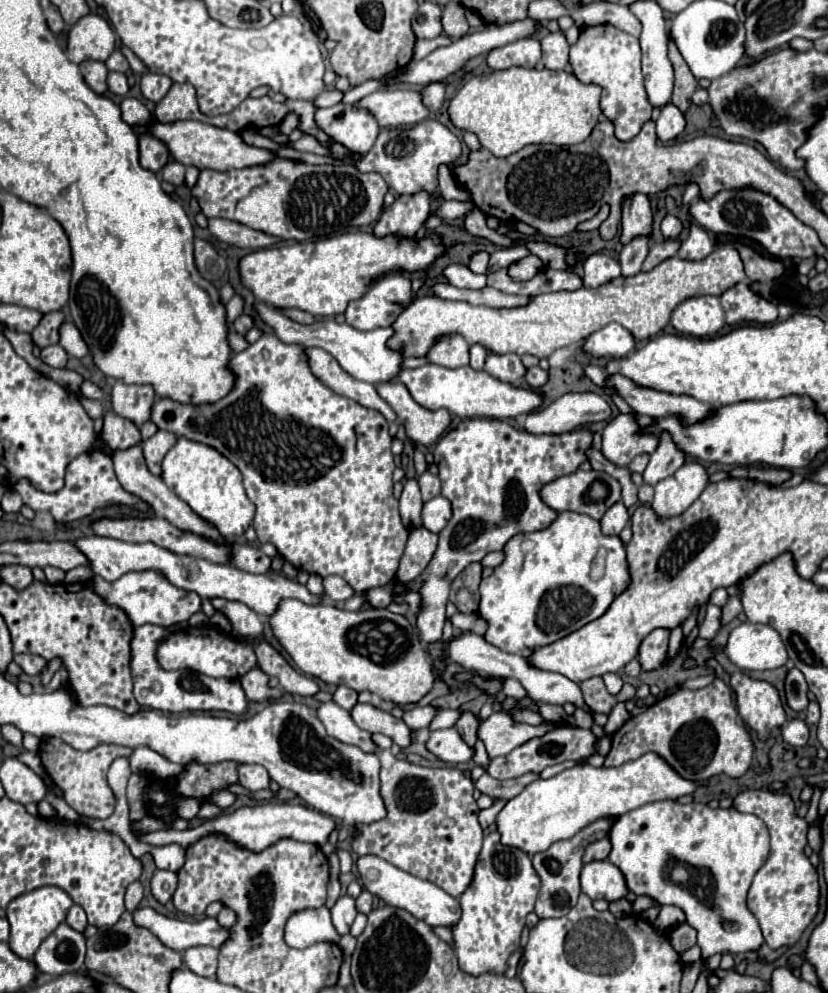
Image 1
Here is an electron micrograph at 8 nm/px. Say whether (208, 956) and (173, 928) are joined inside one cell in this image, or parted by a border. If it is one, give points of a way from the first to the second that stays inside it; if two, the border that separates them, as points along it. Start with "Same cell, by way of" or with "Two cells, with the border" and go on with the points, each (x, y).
Two cells, with the border (182, 953), (186, 951), (186, 949), (190, 949), (190, 947), (197, 946), (210, 946), (219, 948)

